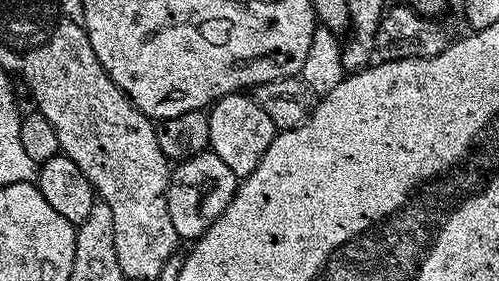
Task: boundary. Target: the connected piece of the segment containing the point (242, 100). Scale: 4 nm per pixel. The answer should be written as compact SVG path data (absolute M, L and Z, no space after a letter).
M246 93L225 95L209 108L210 116L210 146L213 151L232 173L239 177L251 175L260 165L264 153L268 153L268 145L272 145L276 128L271 117L258 104L256 98Z

